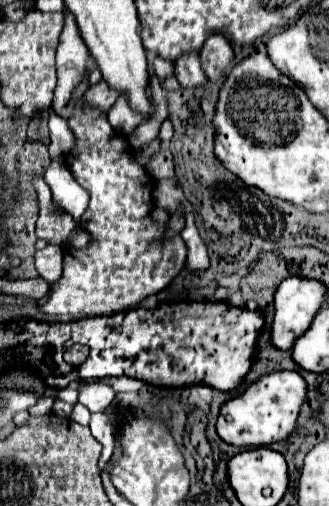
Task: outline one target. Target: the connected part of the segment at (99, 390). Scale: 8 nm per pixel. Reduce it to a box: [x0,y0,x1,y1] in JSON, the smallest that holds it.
[79,380,115,412]

